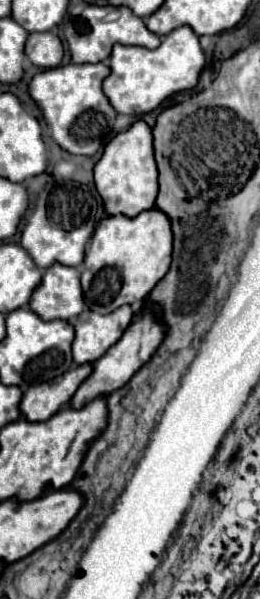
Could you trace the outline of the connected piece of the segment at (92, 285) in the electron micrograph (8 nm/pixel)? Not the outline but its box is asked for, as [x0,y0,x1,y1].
[81,208,171,316]

